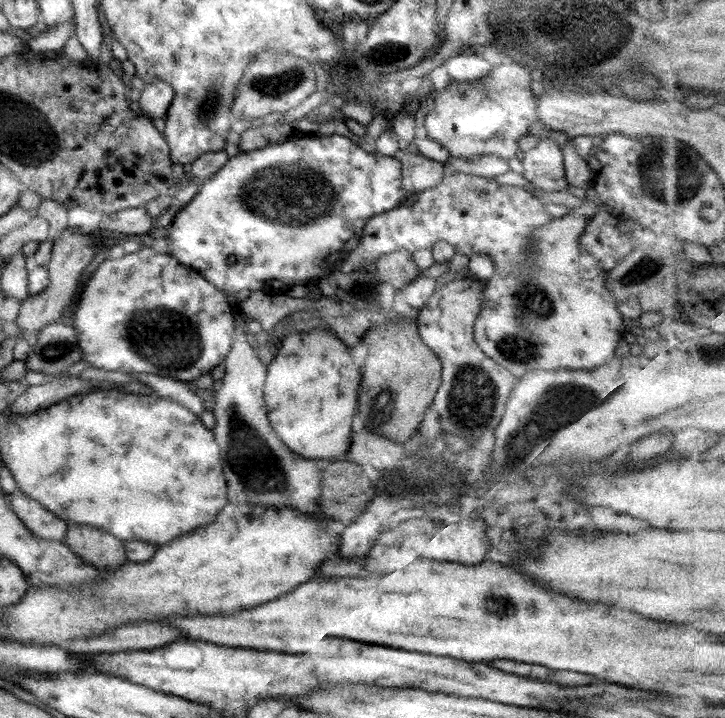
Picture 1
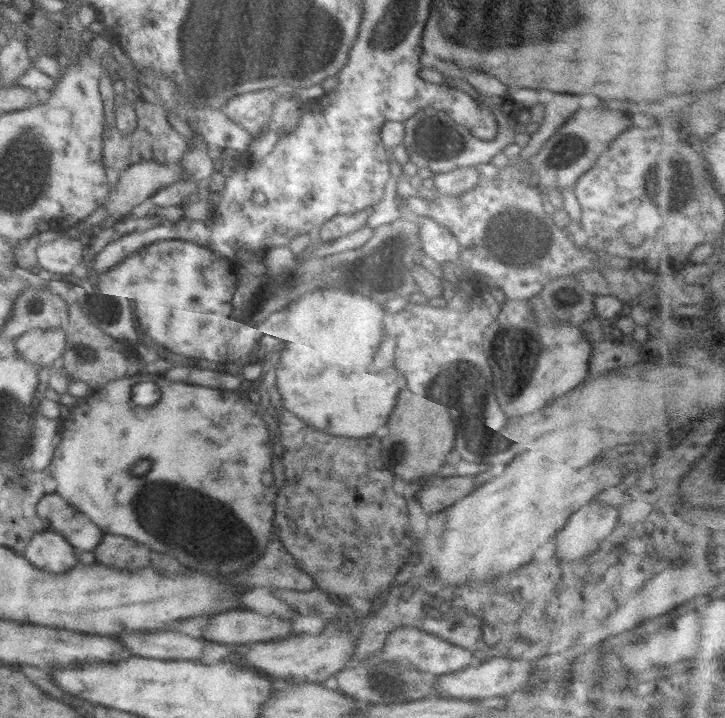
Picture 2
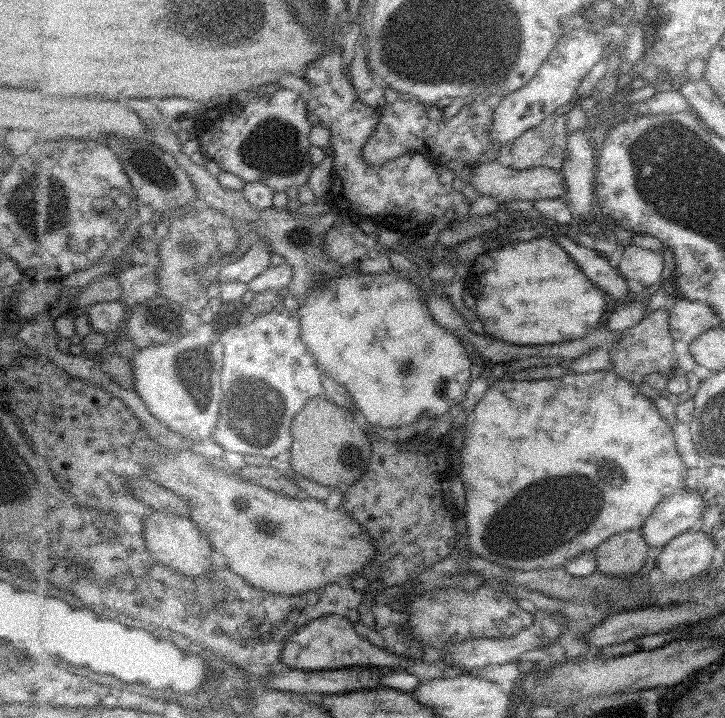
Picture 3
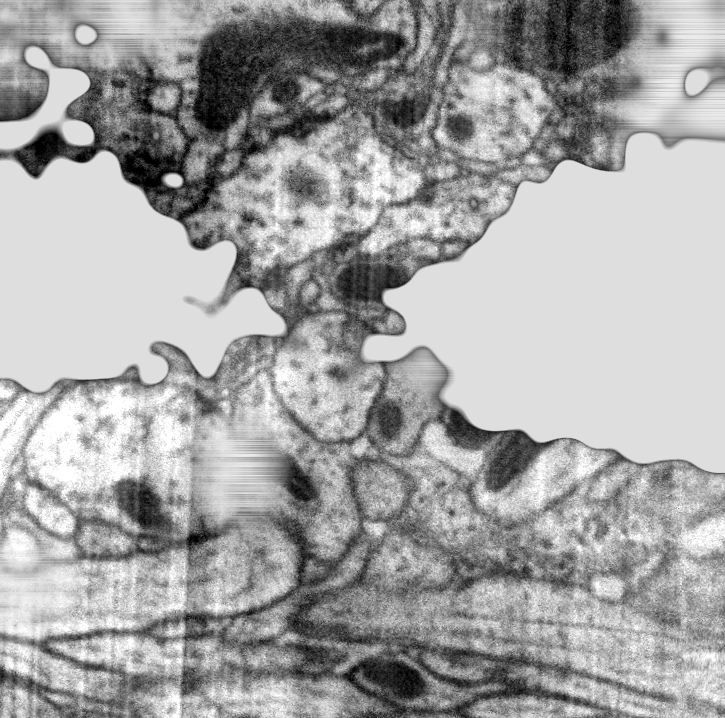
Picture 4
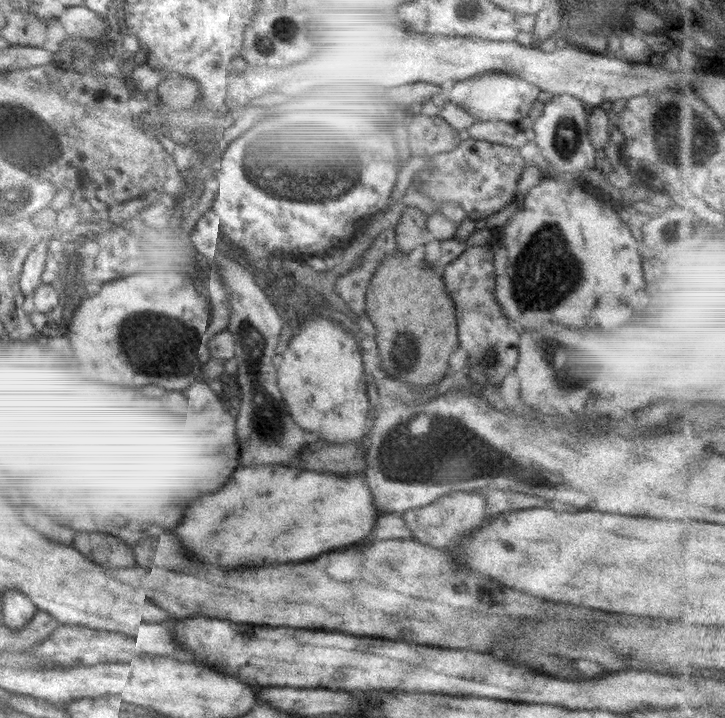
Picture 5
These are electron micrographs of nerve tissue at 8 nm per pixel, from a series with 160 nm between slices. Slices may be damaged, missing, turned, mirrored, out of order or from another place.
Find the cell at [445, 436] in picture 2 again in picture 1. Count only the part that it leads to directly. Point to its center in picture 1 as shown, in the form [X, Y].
[400, 377]

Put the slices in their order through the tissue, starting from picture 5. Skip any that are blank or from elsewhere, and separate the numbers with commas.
5, 1, 4, 2, 3

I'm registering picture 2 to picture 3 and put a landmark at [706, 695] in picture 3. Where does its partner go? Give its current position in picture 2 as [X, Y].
[36, 701]

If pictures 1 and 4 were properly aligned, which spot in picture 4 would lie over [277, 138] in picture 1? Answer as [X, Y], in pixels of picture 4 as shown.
[289, 129]

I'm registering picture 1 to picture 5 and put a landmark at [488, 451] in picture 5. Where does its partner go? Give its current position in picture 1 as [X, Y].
[473, 481]

